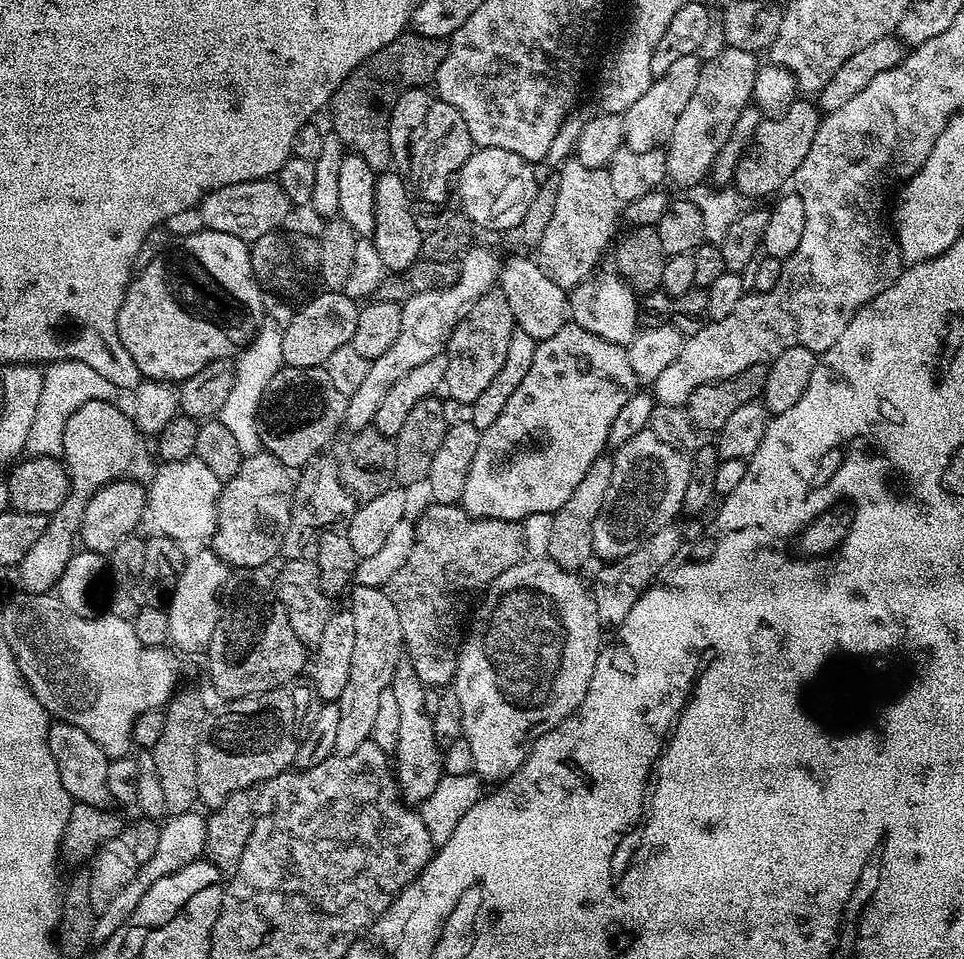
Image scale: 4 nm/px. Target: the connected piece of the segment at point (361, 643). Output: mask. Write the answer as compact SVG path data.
M356 586L351 592L350 611L354 614L354 663L350 666L350 683L346 685L346 690L342 690L342 698L338 701L340 714L336 752L341 756L354 754L358 746L372 738L378 702L383 692L391 689L394 670L404 652L402 622L398 622L398 606L392 601L391 595L384 588L370 586Z

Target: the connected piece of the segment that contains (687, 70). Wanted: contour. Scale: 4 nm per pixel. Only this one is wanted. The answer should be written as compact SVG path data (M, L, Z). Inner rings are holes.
M699 55L678 58L678 62L673 62L666 74L653 79L650 90L646 90L646 94L642 94L642 98L638 98L638 102L623 113L624 143L627 147L636 152L645 152L660 148L667 141L674 130L674 122L678 122L678 114L682 114L682 110L686 110L686 102L694 98L694 86L698 86L701 67Z

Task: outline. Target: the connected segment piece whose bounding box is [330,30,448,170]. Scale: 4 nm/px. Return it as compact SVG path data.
M408 30L404 35L394 38L390 46L382 46L382 50L362 61L345 78L342 86L338 86L330 101L330 128L344 143L345 149L360 155L372 169L387 169L393 163L388 119L392 117L392 104L396 100L396 92L388 80L408 80L412 76L412 68L425 68L428 74L434 74L438 66L442 66L447 53L448 46L444 40L426 38Z

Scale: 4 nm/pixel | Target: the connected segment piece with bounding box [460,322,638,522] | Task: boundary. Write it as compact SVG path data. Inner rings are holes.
M565 322L554 338L539 341L534 350L534 363L518 390L510 394L510 402L498 414L494 426L481 432L478 454L470 464L466 490L460 504L477 520L514 520L522 522L530 514L556 513L574 494L578 482L609 447L610 426L628 397L637 391L638 383L630 366L628 348L615 344L583 329L573 322Z

